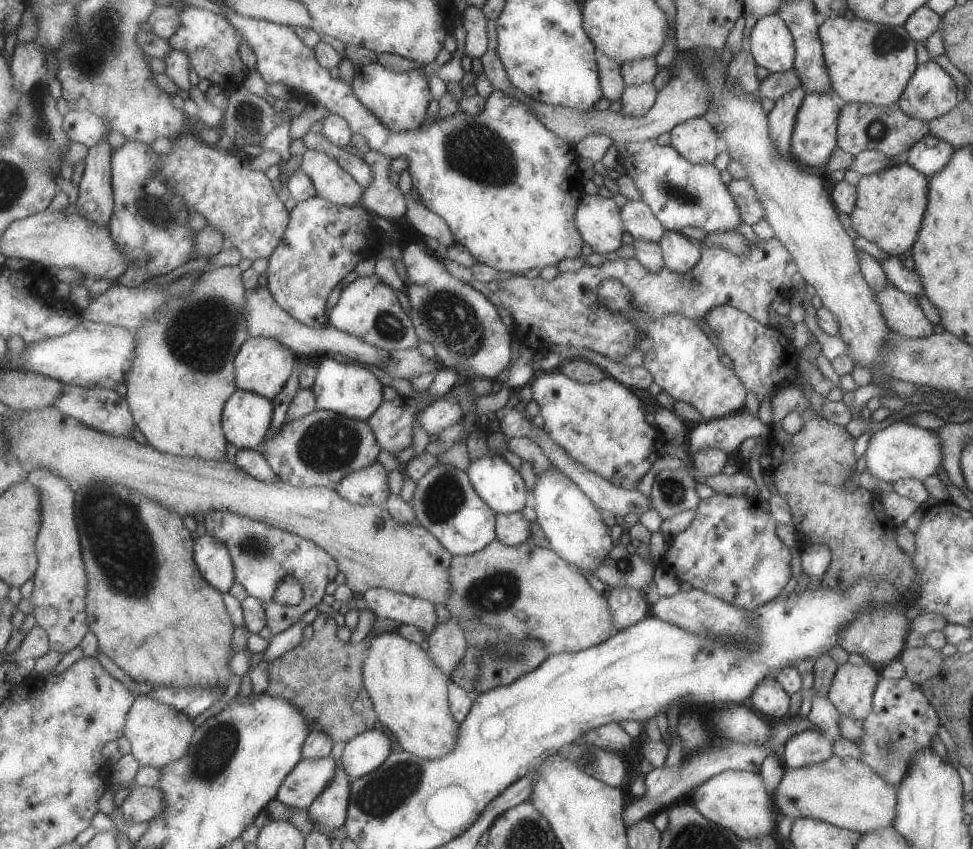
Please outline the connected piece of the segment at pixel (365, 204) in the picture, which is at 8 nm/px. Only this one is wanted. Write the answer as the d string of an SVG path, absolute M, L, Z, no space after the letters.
M374 150L364 154L363 160L369 165L372 179L365 187L359 205L375 216L382 216L396 222L405 214L406 198L399 187L389 180L391 159Z

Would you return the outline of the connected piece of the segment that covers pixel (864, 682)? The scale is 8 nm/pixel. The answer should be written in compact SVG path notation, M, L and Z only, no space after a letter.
M867 662L863 665L840 664L829 685L827 700L841 716L863 720L872 709L873 693L879 679L875 668Z

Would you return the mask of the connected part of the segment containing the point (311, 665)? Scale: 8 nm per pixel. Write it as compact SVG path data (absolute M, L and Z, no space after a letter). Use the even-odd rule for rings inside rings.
M321 613L313 622L316 633L311 640L303 639L303 642L293 650L286 652L269 663L269 686L267 692L276 697L286 698L294 702L308 718L311 730L329 733L337 742L351 741L357 734L373 729L379 719L376 717L375 707L369 698L368 691L363 683L363 658L368 640L381 631L387 631L390 627L395 628L397 624L387 622L385 619L376 619L371 634L358 643L346 643L337 636L337 622L333 615Z

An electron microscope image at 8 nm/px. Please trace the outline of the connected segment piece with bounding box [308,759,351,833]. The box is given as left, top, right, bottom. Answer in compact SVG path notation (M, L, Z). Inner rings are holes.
M340 759L337 760L337 764L336 777L333 777L332 784L308 808L323 833L340 829L347 820L347 808L351 800L351 780Z

